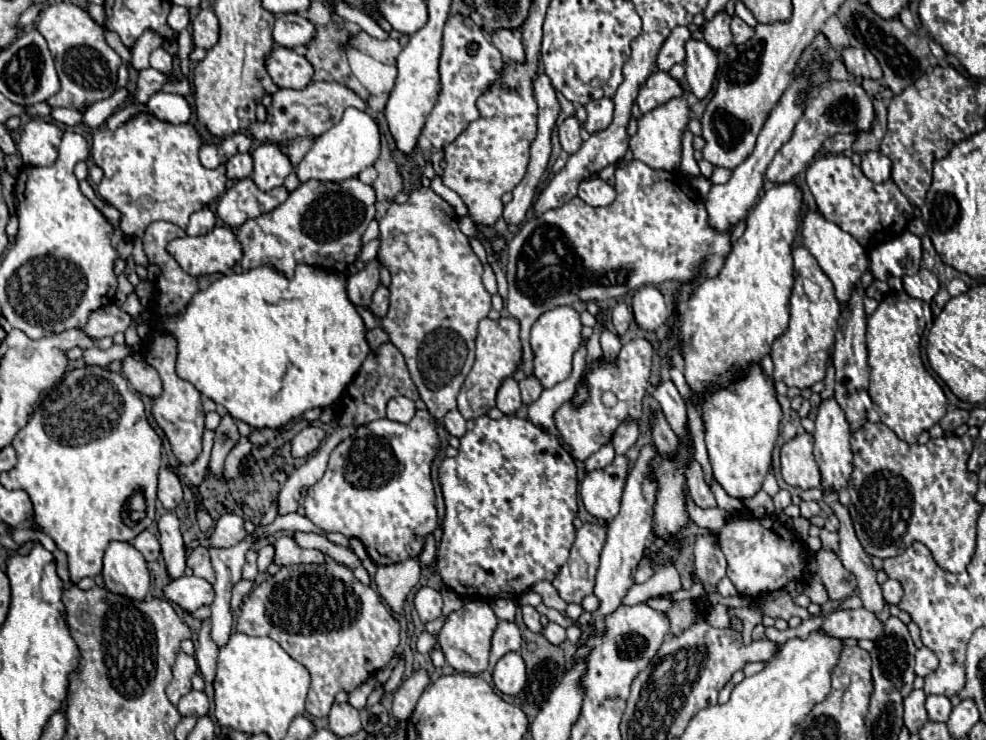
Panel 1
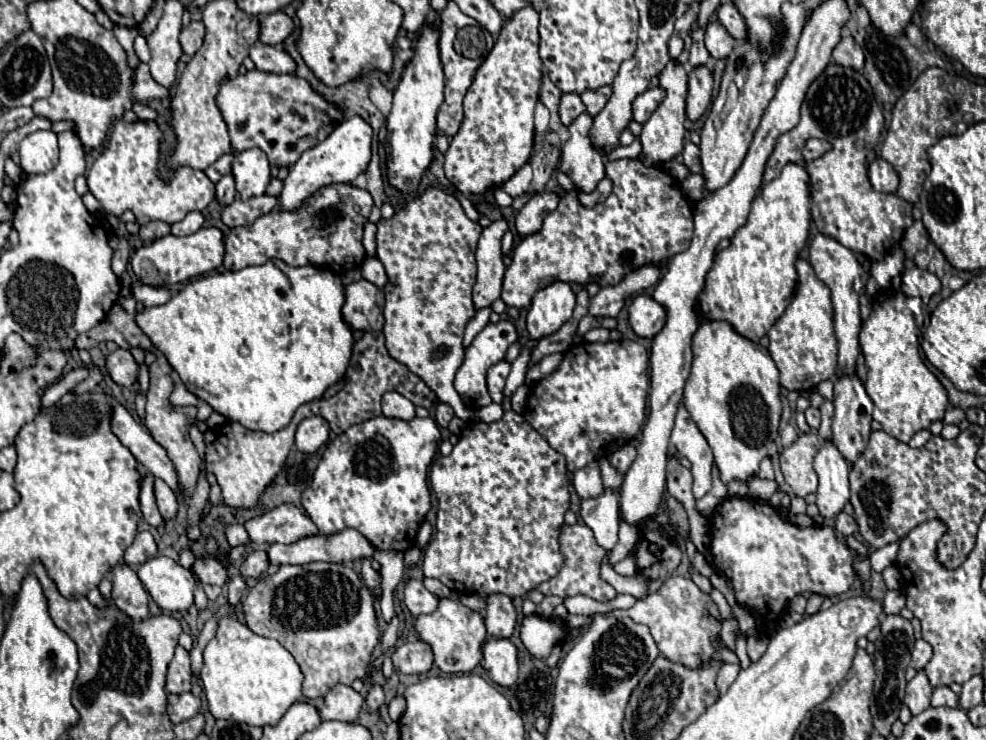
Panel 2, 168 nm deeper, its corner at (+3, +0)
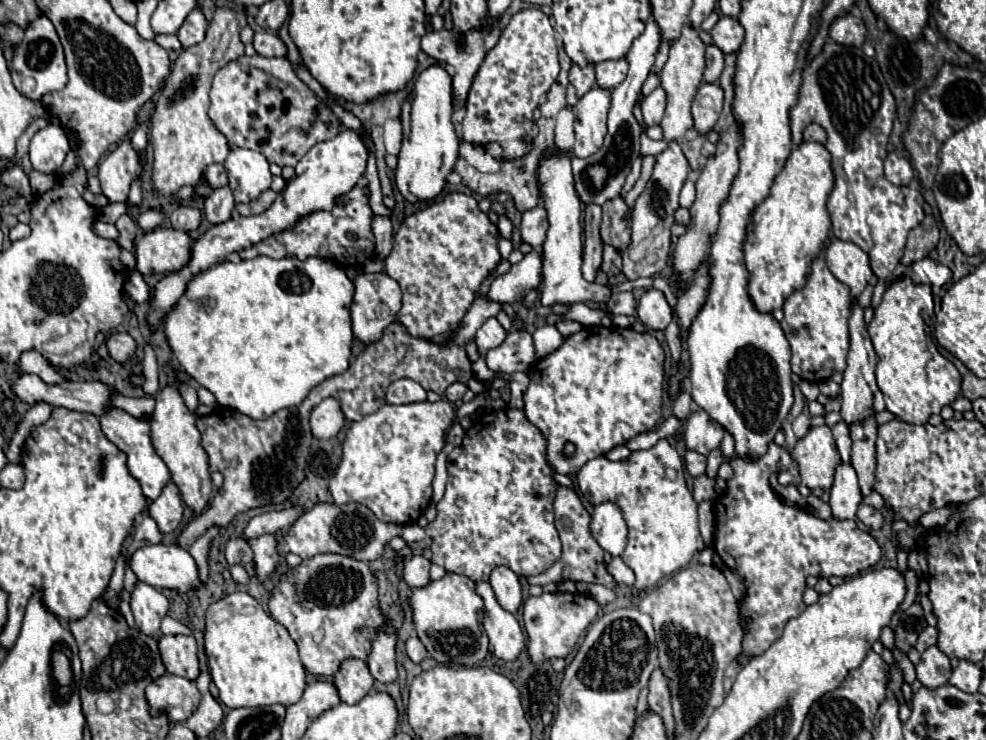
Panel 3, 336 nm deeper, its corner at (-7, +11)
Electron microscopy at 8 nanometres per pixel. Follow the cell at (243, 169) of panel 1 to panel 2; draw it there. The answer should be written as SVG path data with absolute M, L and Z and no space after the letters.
M228 172L226 176L220 178L220 182L216 184L216 198L222 206L230 204L234 198L236 198L236 180L234 180L234 174Z

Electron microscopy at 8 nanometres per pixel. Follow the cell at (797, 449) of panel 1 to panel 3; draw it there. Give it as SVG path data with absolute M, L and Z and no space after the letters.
M828 425L812 427L806 437L798 439L792 457L798 461L802 485L808 489L830 489L840 453Z

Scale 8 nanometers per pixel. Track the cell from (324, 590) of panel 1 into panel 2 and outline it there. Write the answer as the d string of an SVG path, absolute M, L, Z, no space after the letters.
M310 562L302 566L280 566L274 576L262 578L242 602L246 626L258 636L268 636L278 640L298 662L304 672L302 694L306 698L324 698L336 684L350 686L354 680L364 678L366 666L370 664L372 652L376 648L378 616L372 604L372 594L362 582L362 578L344 564L330 562Z

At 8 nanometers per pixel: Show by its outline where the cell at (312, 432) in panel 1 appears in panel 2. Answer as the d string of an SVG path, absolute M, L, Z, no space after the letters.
M320 416L306 418L300 422L300 426L296 430L296 450L304 452L304 454L312 454L322 444L328 442L328 434L330 434L330 428Z

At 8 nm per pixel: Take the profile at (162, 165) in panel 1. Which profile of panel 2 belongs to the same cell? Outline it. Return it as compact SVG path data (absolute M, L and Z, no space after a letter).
M118 120L108 136L106 150L98 156L88 172L88 188L108 214L120 216L132 210L136 222L142 226L150 220L162 220L168 224L184 220L192 210L204 210L214 198L214 182L200 170L182 166L176 168L172 180L162 180L158 170L160 148L164 132L154 120L138 120L134 124Z

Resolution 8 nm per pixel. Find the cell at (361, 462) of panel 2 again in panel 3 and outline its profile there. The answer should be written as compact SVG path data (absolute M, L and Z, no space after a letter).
M440 399L438 403L420 401L408 405L384 405L380 411L366 415L362 421L352 423L344 441L342 463L330 481L330 493L336 505L358 501L374 511L380 521L388 523L416 523L416 519L424 513L432 499L432 479L434 479L434 463L436 455L442 451L446 443L446 431L454 421L454 407Z

